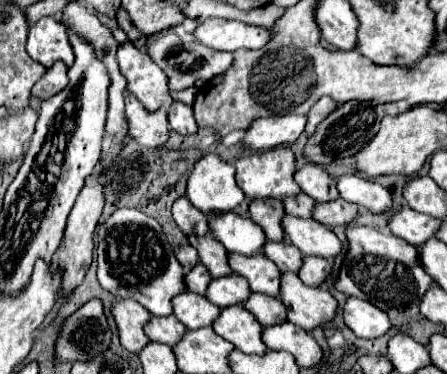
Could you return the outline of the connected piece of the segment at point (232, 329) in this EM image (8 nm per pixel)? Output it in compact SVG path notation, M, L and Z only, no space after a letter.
M224 308L212 328L244 354L266 354L266 344L262 344L264 326L258 324L258 320L254 320L252 312L246 312L246 308Z

